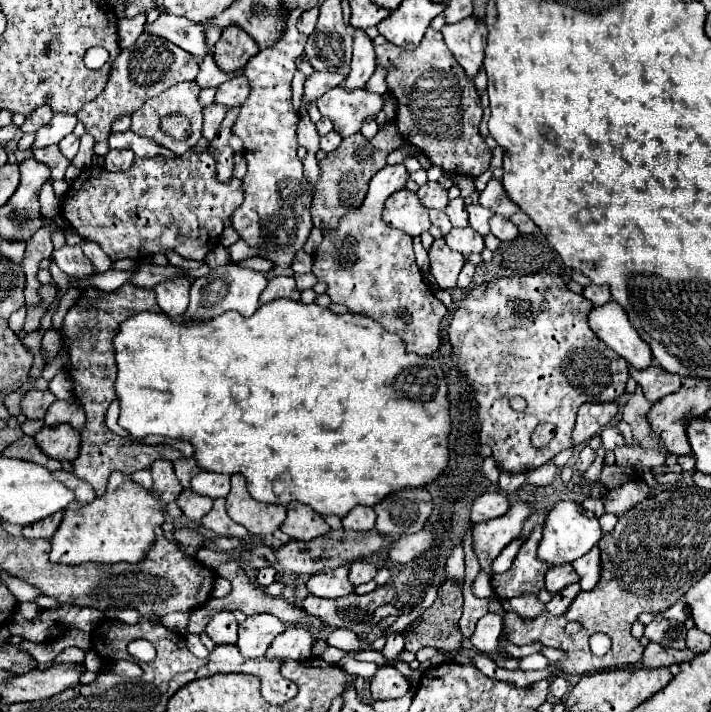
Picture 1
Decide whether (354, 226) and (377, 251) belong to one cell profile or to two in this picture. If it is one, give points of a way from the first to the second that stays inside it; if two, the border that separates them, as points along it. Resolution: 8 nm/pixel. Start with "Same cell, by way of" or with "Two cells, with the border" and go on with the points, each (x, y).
Same cell, by way of (364, 239)

